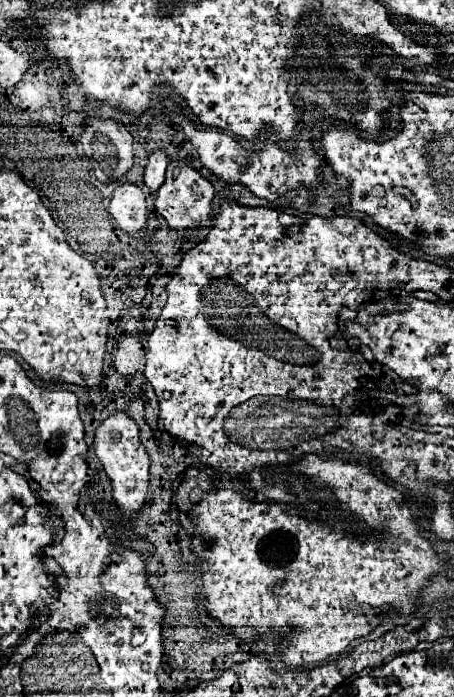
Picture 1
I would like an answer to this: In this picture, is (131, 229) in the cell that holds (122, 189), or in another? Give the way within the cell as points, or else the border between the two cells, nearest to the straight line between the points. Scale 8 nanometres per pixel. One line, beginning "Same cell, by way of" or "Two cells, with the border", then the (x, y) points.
Same cell, by way of (127, 223)

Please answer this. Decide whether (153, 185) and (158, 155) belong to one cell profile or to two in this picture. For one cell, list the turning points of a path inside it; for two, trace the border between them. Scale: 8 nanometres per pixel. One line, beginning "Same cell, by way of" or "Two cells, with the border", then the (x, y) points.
Same cell, by way of (154, 184)

